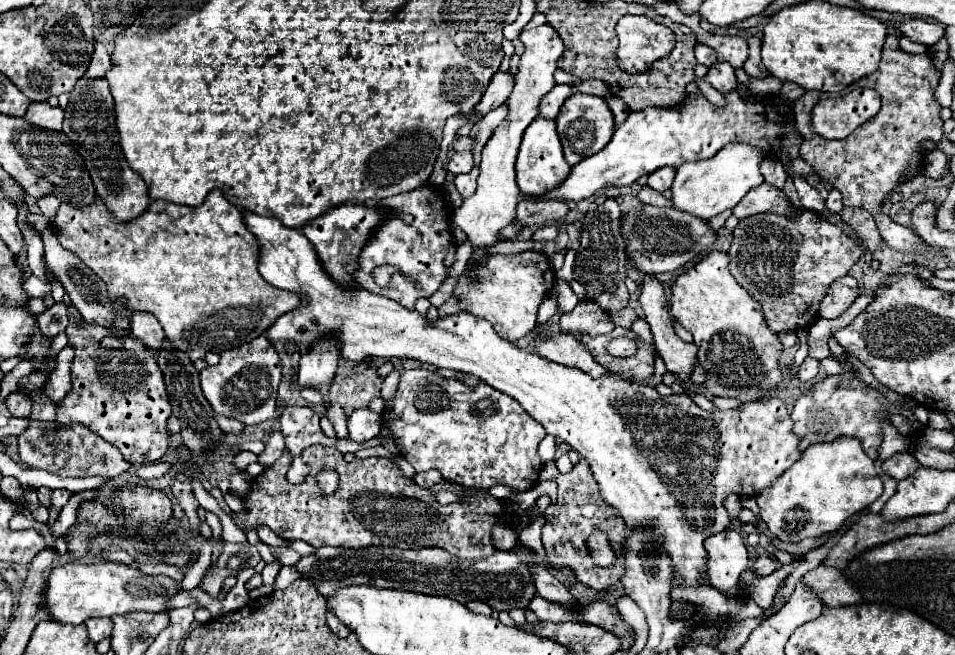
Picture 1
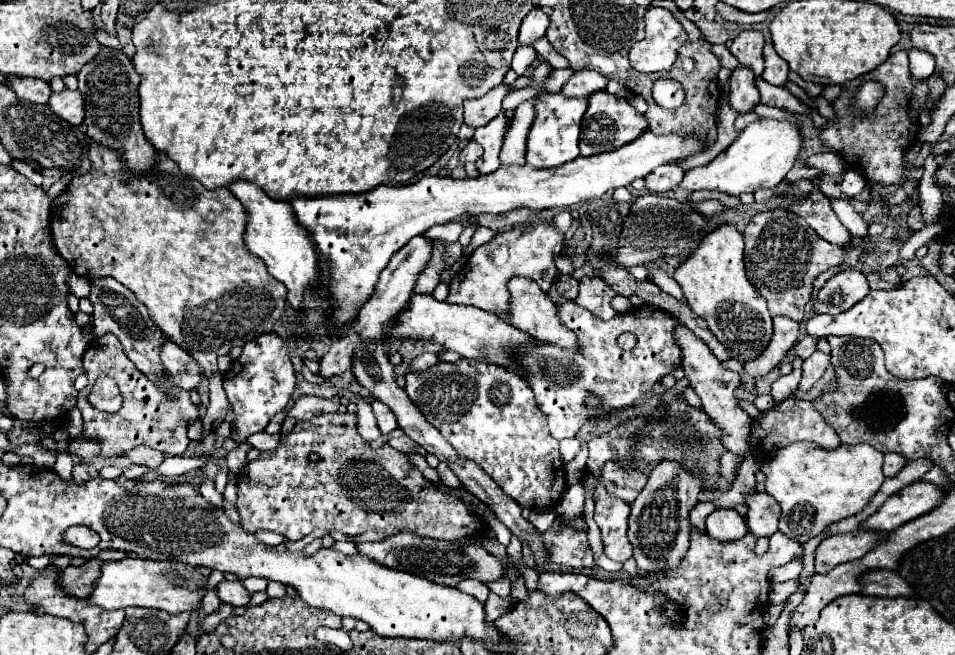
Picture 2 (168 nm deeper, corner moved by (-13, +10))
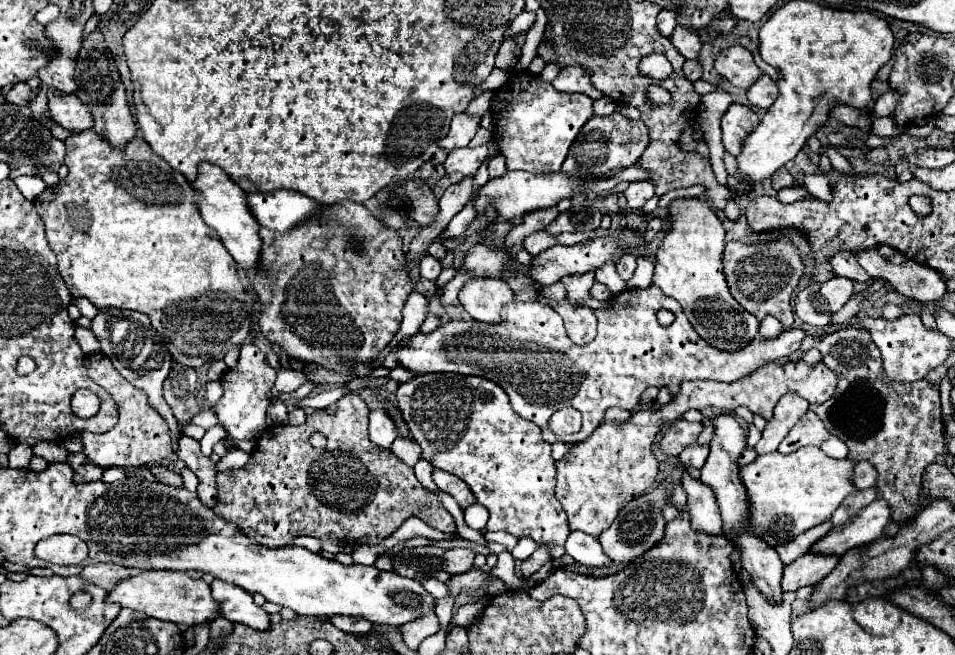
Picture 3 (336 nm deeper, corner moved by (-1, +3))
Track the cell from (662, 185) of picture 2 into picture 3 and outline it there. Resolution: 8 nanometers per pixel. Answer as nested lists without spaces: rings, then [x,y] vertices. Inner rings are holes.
[[[635,181],[623,191],[623,195],[627,199],[627,207],[633,211],[639,211],[645,205],[645,201],[649,201],[653,197],[653,193],[655,193],[655,189],[653,189],[651,181]]]

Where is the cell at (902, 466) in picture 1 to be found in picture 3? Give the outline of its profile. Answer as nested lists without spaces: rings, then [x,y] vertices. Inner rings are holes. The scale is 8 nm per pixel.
[[[859,461],[859,463],[855,463],[855,469],[853,469],[855,489],[865,491],[865,489],[869,489],[869,487],[875,485],[875,479],[877,479],[877,471],[875,471],[875,467],[871,467],[867,461]]]

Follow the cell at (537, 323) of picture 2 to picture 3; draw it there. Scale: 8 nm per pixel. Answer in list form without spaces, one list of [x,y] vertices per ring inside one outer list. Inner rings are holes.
[[[477,277],[467,281],[459,291],[459,303],[477,321],[495,323],[501,321],[501,309],[513,301],[513,291],[501,279]]]

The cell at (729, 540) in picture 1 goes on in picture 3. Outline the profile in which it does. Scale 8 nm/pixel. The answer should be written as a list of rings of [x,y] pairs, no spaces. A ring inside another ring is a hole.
[[[683,473],[681,485],[687,491],[693,527],[709,535],[719,535],[721,533],[721,513],[719,513],[719,505],[715,501],[713,489],[709,485],[703,485],[703,481],[691,477],[689,473]]]

